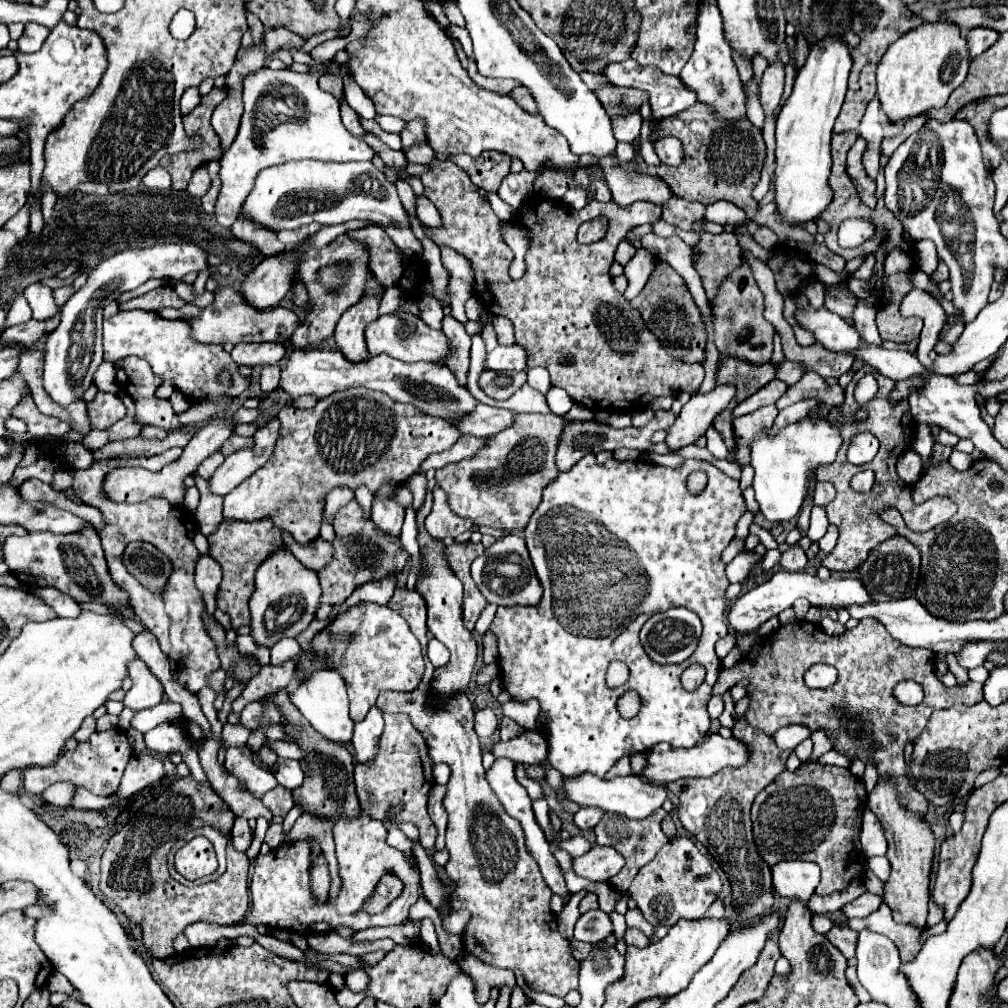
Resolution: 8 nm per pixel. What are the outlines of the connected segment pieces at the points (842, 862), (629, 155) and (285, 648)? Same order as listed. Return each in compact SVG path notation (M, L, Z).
M818 762L802 764L796 772L782 772L772 784L768 784L752 804L752 828L754 840L760 856L768 866L774 866L782 860L806 860L816 862L822 870L822 880L816 888L820 896L834 894L844 890L850 880L860 878L867 858L860 848L860 816L866 808L866 788L862 778L854 776L848 768L840 766L822 766Z
M617 143L616 157L620 162L632 160L635 156L636 149L633 144L630 143Z
M284 636L270 650L270 664L282 665L292 658L298 656L302 648L295 638Z

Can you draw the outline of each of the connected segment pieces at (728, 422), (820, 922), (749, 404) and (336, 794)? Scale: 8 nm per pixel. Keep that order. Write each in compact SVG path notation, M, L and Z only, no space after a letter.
M726 408L720 418L716 416L714 428L720 432L720 436L724 438L726 446L736 452L736 438L734 438L734 424L732 424L732 410L730 408Z
M814 914L814 916L812 916L812 928L814 928L816 932L820 932L820 934L826 934L826 932L832 928L832 920L826 918L826 916Z
M772 380L772 384L764 386L760 392L756 392L754 396L750 396L750 398L746 398L742 404L738 404L736 410L734 410L734 416L750 414L750 412L754 412L754 410L758 410L758 408L762 408L762 406L766 406L766 404L774 404L774 402L786 392L786 388L788 388L786 382L782 382L782 380Z
M286 688L274 692L272 700L276 700L276 704L280 704L280 710L284 710L284 716L288 716L288 720L292 720L292 724L300 724L300 728L288 728L288 724L284 724L284 732L292 738L292 742L296 742L302 748L302 752L304 752L302 762L308 766L302 786L294 788L294 792L292 792L294 804L300 806L306 814L314 814L322 820L332 820L332 822L336 822L336 816L340 816L340 812L344 812L344 816L360 816L360 804L358 804L356 786L354 786L354 760L352 760L350 750L346 746L324 740L324 736L320 736L300 716L300 710L294 708L294 704L288 700Z

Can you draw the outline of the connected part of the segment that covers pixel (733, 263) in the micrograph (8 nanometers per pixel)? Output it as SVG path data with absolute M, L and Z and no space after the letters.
M706 230L696 232L700 236L698 244L694 244L694 268L698 270L706 296L714 302L720 282L738 266L738 250L740 246L734 242L734 234L722 232L720 236L710 234Z

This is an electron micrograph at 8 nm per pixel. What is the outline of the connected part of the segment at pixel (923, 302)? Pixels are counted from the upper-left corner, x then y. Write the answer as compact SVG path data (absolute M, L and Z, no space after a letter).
M912 288L906 294L906 298L902 300L902 314L904 316L918 316L924 320L924 328L920 334L920 344L918 344L916 356L924 367L933 368L933 361L928 354L934 350L934 344L938 342L938 332L946 320L944 308L938 306L938 302L930 294L924 294L922 290Z

